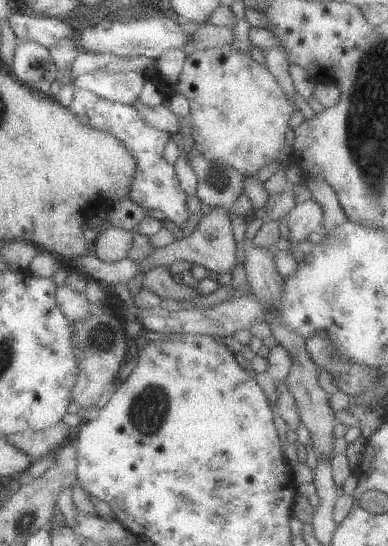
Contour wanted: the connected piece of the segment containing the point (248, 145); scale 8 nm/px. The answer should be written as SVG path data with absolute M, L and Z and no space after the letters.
M231 44L194 49L187 53L183 69L176 84L176 92L188 99L190 112L187 119L191 128L191 138L204 158L236 169L244 178L255 175L266 164L277 161L279 152L285 146L286 132L290 130L293 114L293 100L278 84L276 77L264 64L255 61L246 51Z

